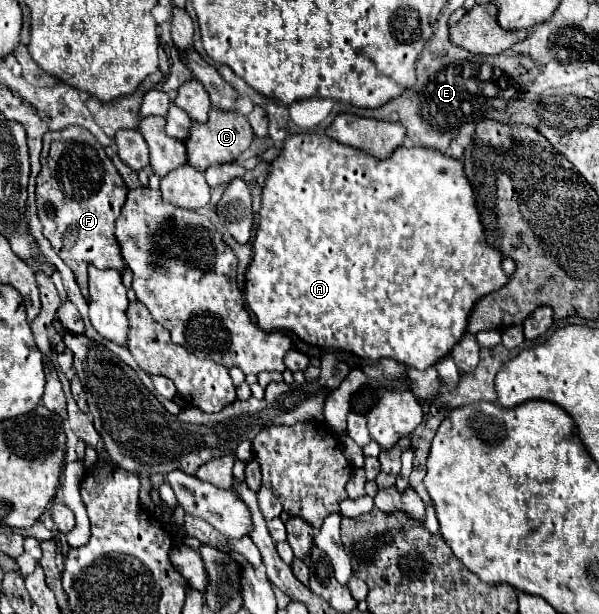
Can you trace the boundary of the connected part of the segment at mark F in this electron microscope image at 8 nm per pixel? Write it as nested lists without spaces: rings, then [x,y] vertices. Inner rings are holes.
[[[79,126],[47,132],[43,136],[41,164],[43,170],[37,176],[37,210],[43,234],[63,262],[79,276],[77,284],[87,296],[87,264],[123,272],[123,258],[113,232],[127,198],[127,186],[105,154],[105,148],[91,132]]]

